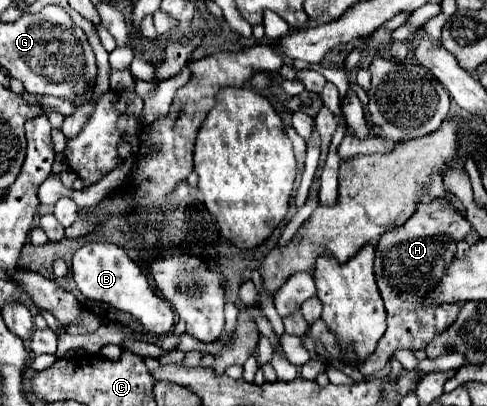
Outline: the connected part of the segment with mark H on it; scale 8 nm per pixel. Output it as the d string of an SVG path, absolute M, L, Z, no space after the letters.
M444 197L434 199L428 205L420 203L418 211L402 227L394 227L382 235L376 247L374 271L388 313L388 329L382 335L374 355L370 355L360 365L360 373L364 377L378 373L390 361L390 355L396 349L424 349L436 335L440 335L442 331L446 331L446 327L450 327L450 323L454 323L460 311L458 303L420 309L422 293L426 293L436 281L440 281L446 265L450 265L456 255L456 243L464 239L468 231L468 219L458 213Z

